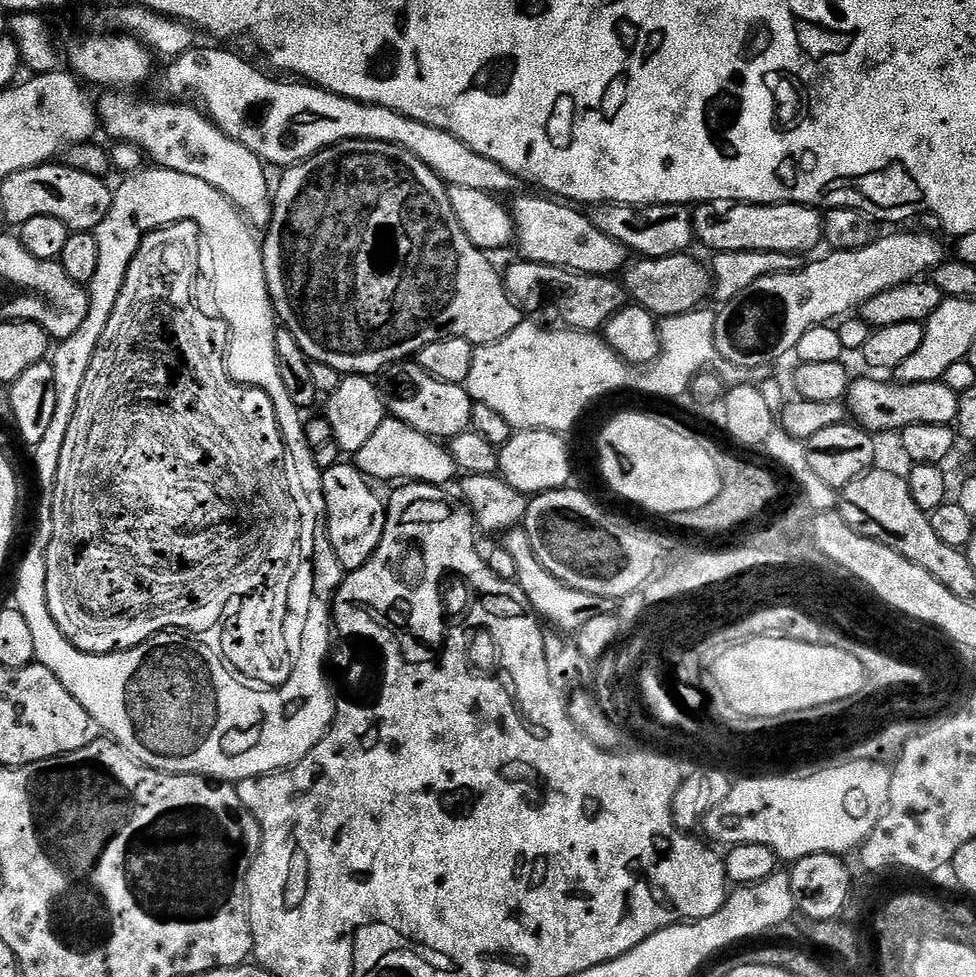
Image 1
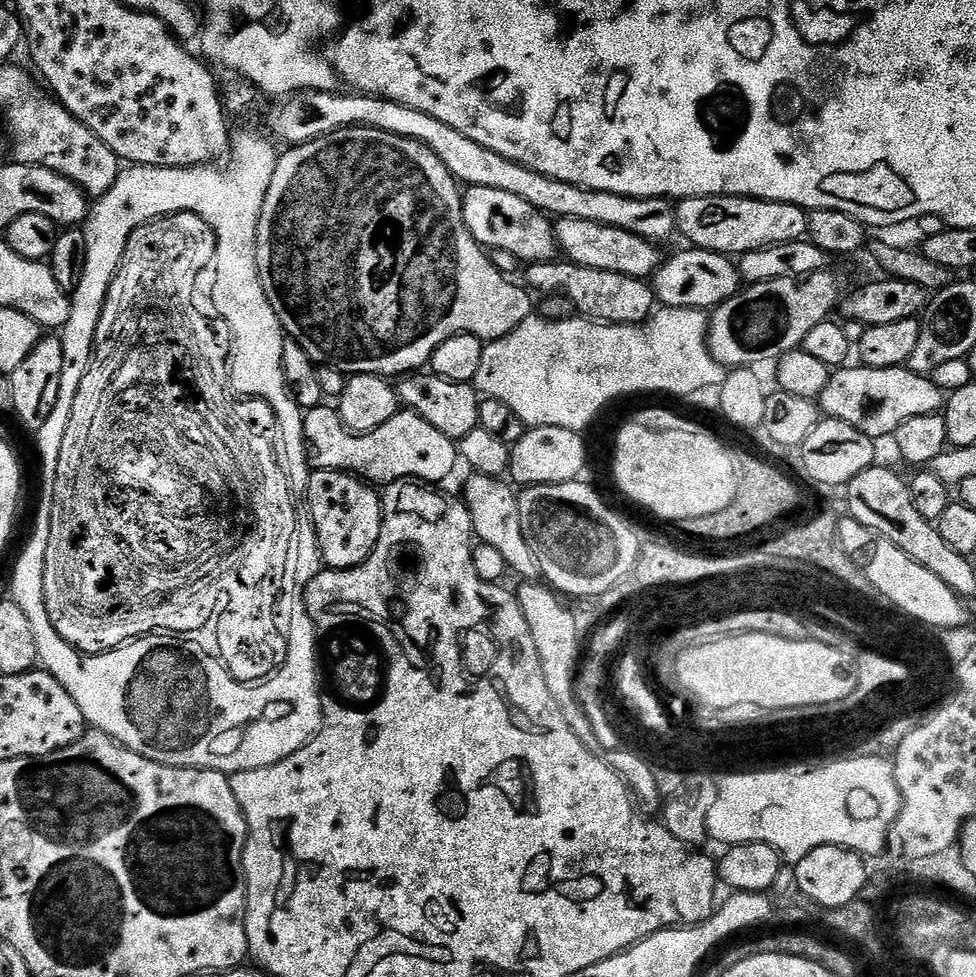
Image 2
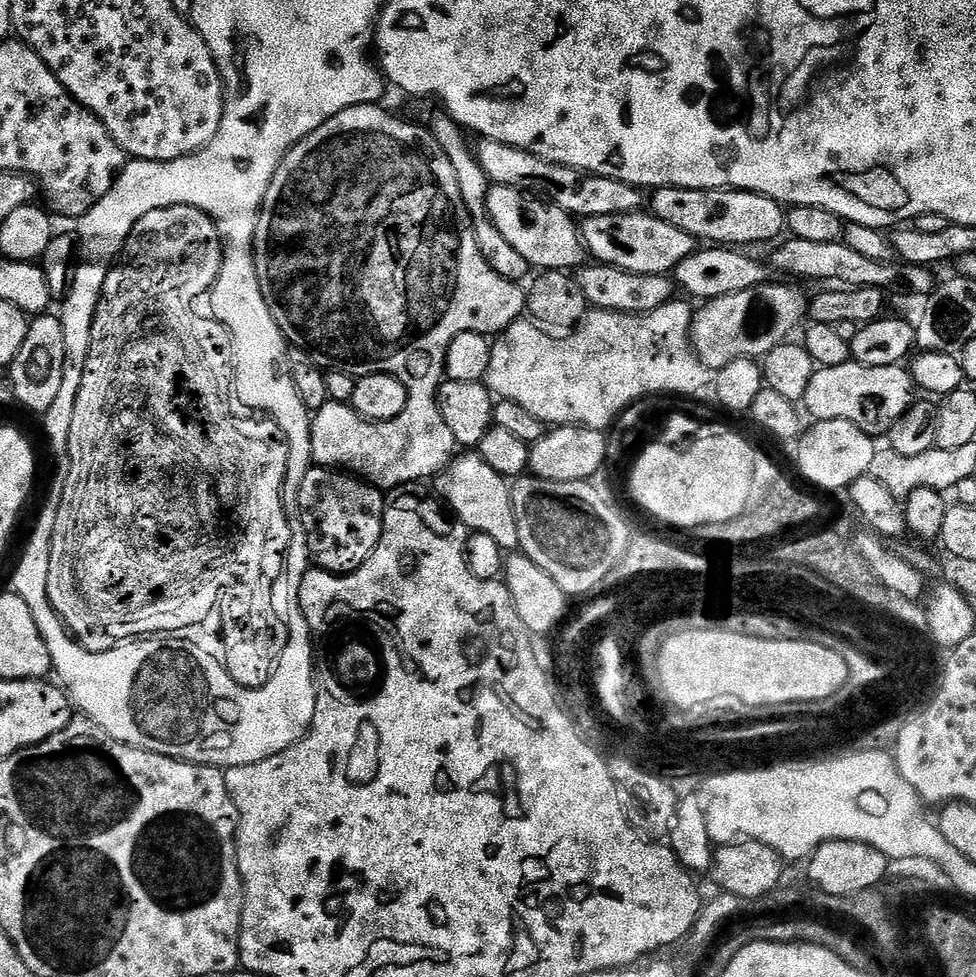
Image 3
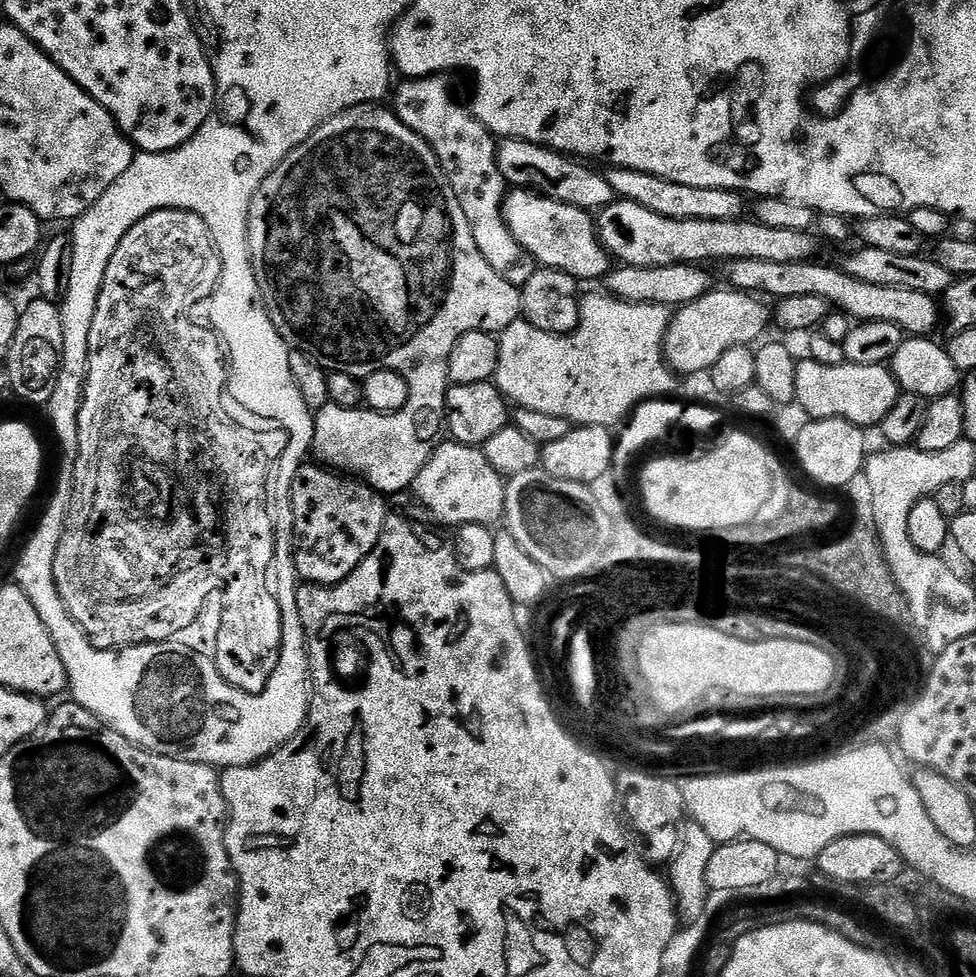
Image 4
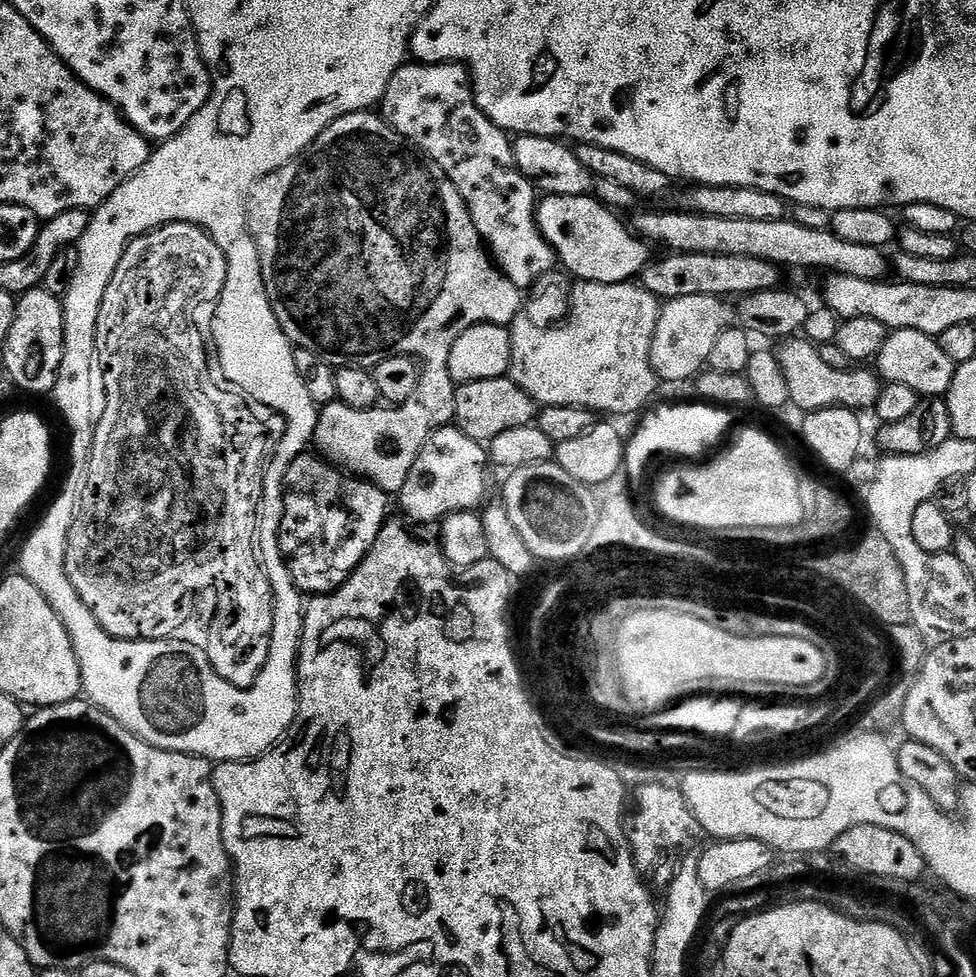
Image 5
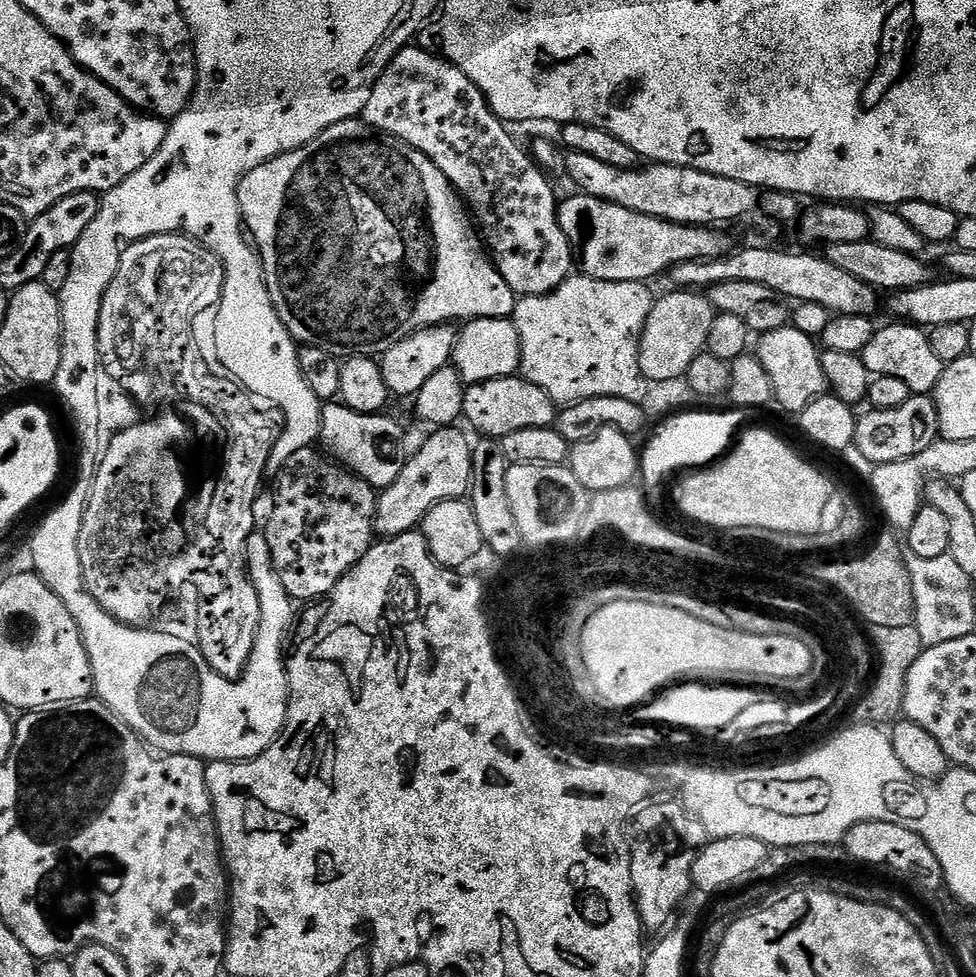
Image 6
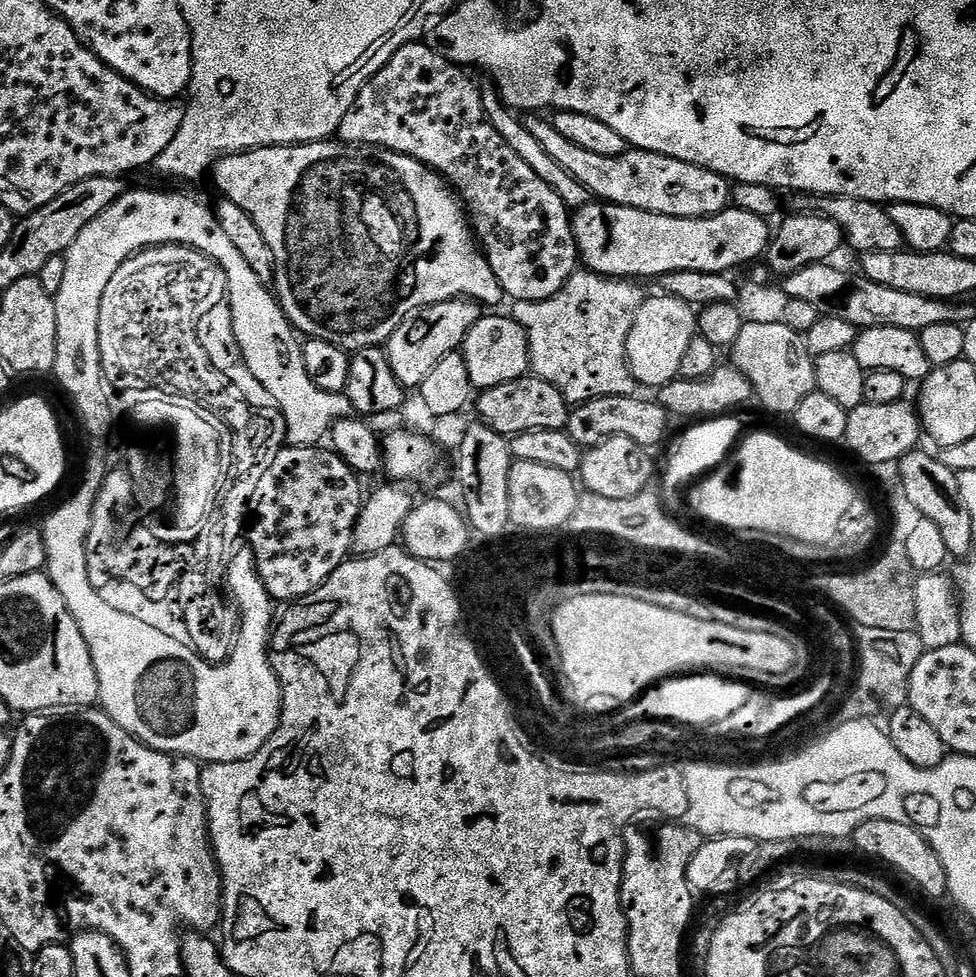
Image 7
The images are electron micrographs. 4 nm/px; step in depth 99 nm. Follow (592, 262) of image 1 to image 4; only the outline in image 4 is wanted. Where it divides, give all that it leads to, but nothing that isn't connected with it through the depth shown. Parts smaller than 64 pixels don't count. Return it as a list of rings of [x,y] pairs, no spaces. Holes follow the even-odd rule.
[[[619,198],[599,209],[595,217],[596,233],[600,245],[608,252],[613,261],[630,266],[670,266],[671,264],[707,265],[707,260],[745,260],[758,258],[758,262],[802,262],[812,260],[815,252],[822,247],[821,241],[811,231],[774,230],[770,226],[762,226],[754,218],[739,220],[679,220],[678,218],[662,218],[662,214],[654,214],[654,210],[646,210],[638,206],[638,202]]]

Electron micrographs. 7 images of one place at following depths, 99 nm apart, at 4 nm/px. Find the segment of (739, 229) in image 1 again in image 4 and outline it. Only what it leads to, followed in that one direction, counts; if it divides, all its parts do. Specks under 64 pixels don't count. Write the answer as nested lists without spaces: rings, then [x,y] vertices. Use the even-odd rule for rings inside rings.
[[[609,167],[604,172],[606,182],[610,182],[610,190],[621,200],[638,202],[646,210],[654,210],[654,214],[662,214],[662,218],[678,218],[679,220],[739,220],[745,215],[745,197],[739,192],[727,192],[724,188],[699,188],[698,186],[682,186],[678,182],[670,182],[666,178],[658,178],[654,174],[646,174],[642,170]]]

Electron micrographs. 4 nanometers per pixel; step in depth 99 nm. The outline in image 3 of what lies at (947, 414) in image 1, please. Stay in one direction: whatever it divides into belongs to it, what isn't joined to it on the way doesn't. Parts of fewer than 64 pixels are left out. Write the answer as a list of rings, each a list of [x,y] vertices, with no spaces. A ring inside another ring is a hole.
[[[849,362],[842,366],[817,368],[806,386],[802,408],[807,415],[809,412],[813,416],[813,421],[845,420],[858,426],[858,430],[866,435],[880,438],[890,431],[898,418],[902,418],[902,414],[906,414],[906,410],[910,410],[917,392],[912,373],[907,367],[898,364],[862,366]]]

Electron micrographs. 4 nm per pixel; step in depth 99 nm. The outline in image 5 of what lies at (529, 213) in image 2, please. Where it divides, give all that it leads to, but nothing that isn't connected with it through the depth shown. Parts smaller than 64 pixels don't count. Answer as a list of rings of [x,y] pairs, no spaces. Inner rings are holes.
[[[592,194],[545,195],[536,205],[536,225],[542,238],[556,252],[559,267],[577,281],[626,284],[635,281],[650,262],[649,245],[616,216]]]

